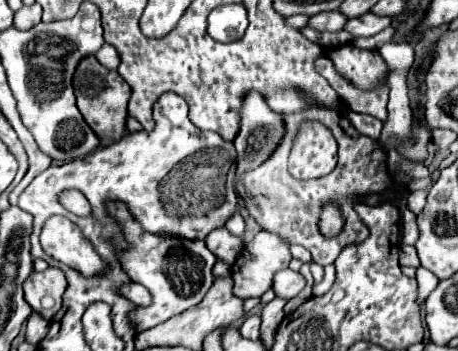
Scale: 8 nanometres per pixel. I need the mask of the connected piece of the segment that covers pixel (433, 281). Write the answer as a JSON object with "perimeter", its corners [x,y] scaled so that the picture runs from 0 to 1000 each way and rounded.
{"perimeter":[[[915,761],[910,766],[910,812],[915,812],[915,840],[910,840],[910,869],[915,869],[915,880],[924,880],[924,863],[928,863],[928,852],[941,840],[941,829],[959,812],[959,795],[941,778],[941,772],[932,772],[932,766],[924,766],[924,761]]]}

